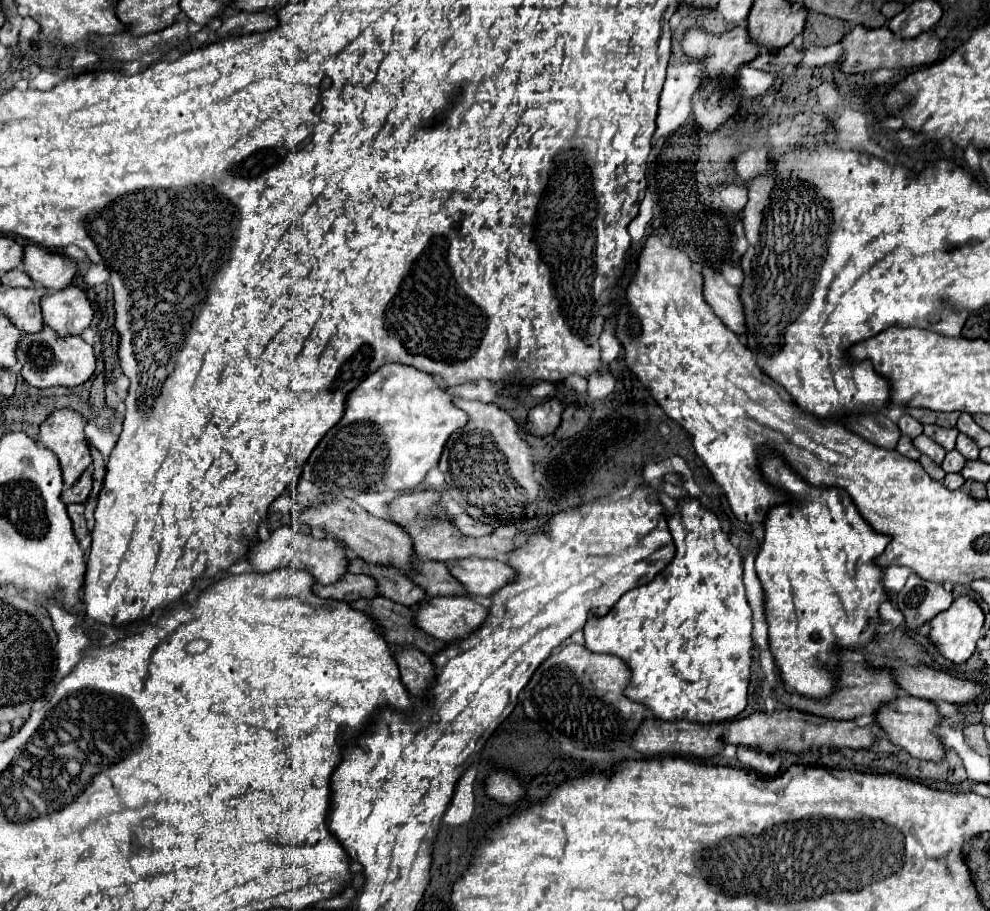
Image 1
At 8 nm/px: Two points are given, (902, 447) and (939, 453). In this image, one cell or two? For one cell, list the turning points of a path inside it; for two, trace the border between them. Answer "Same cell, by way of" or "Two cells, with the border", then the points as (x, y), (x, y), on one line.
Two cells, with the border (913, 439), (913, 444), (915, 445), (915, 448), (919, 450), (919, 452), (922, 455)

